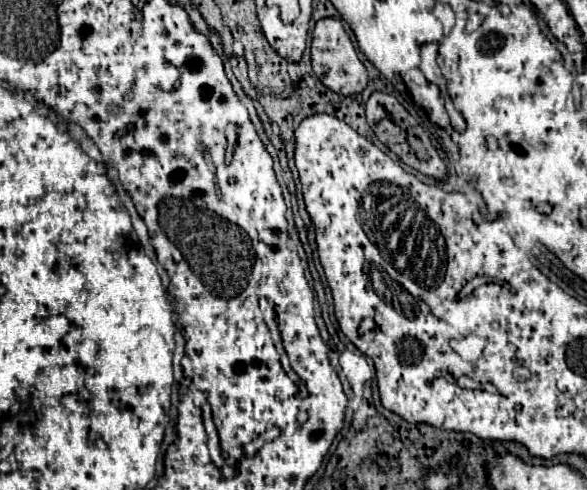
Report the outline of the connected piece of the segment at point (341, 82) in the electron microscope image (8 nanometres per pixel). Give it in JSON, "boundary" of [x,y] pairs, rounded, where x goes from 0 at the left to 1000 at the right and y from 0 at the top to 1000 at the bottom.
{"boundary":[[[557,35],[557,39],[543,39],[537,47],[533,84],[530,84],[530,129],[533,129],[537,153],[547,161],[547,169],[571,190],[601,194],[601,190],[615,190],[625,173],[625,141],[612,124],[612,116],[601,100],[601,88],[598,88],[595,71],[588,67],[578,39]]]}

